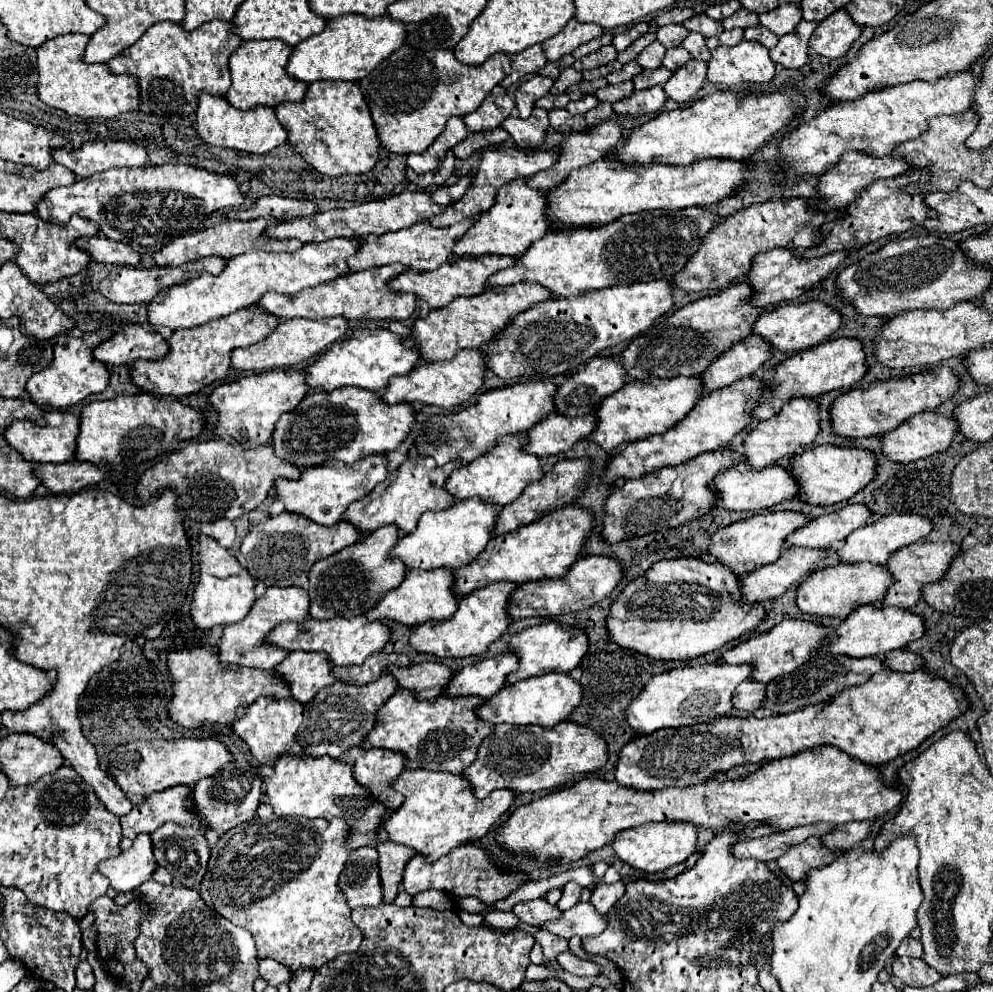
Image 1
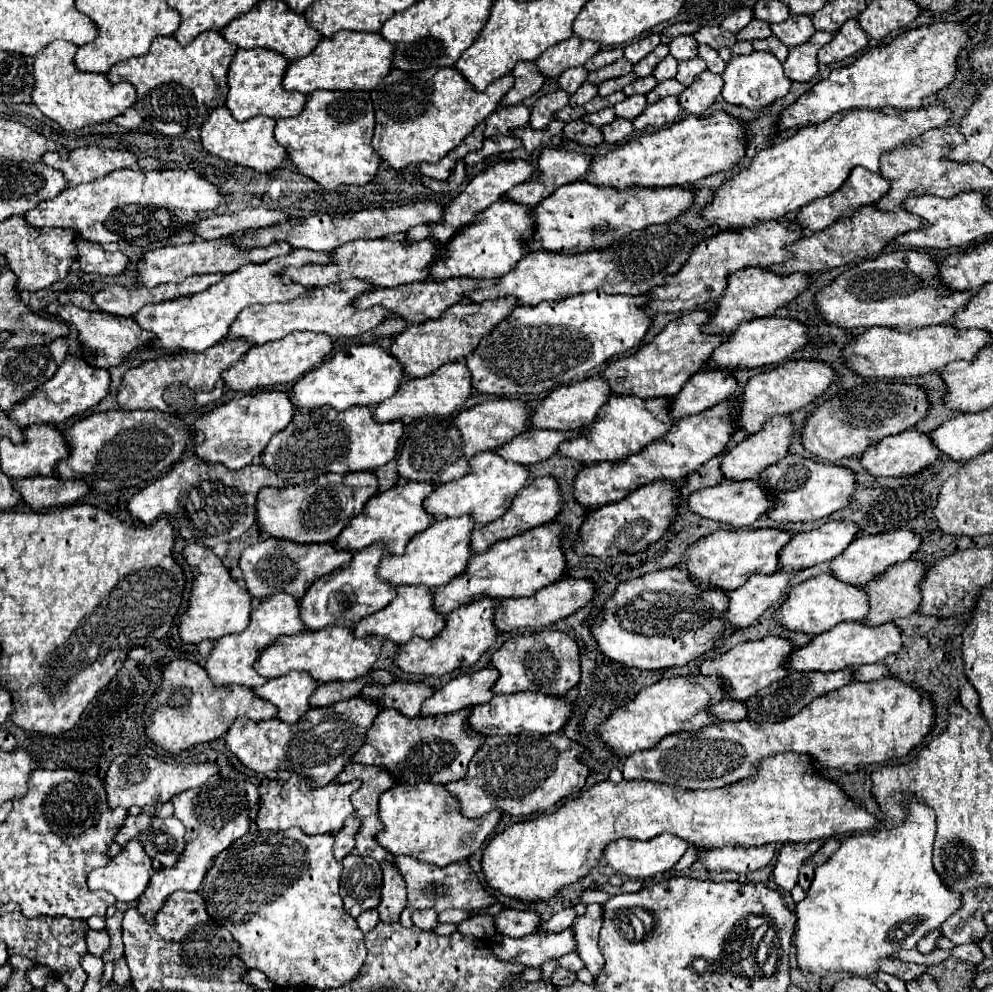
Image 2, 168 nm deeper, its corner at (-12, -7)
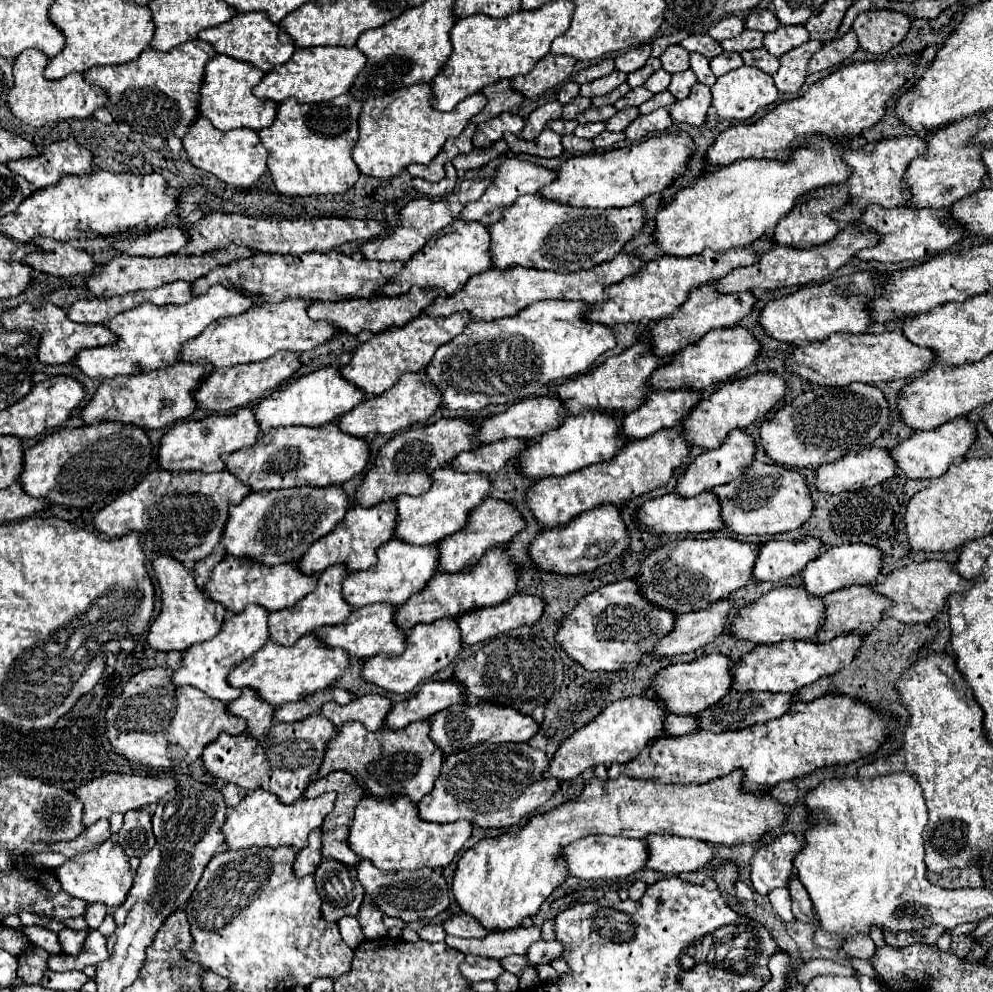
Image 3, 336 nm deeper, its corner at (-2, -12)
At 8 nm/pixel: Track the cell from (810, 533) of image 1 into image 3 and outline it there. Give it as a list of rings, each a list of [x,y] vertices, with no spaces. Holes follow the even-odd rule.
[[[804,537],[800,541],[768,541],[760,547],[754,565],[758,581],[782,581],[804,571],[804,565],[820,557],[824,545],[818,537]]]

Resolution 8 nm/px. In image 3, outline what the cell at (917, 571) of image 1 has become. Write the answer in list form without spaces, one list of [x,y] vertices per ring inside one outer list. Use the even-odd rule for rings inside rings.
[[[852,585],[824,597],[826,623],[814,641],[830,641],[842,633],[852,633],[860,625],[876,625],[884,619],[892,601],[878,595],[872,585]]]

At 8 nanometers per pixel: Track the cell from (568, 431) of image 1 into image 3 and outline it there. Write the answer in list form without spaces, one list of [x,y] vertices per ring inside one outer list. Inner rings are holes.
[[[504,439],[488,445],[480,445],[476,451],[460,453],[454,461],[456,471],[480,471],[480,473],[496,473],[500,471],[510,459],[518,457],[528,447],[522,439]]]

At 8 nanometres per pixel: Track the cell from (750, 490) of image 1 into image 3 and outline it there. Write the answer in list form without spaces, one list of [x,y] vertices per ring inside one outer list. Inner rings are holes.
[[[712,491],[700,493],[696,497],[680,497],[676,493],[656,497],[640,507],[638,519],[648,531],[654,533],[700,533],[700,531],[718,531],[724,527],[722,505]]]

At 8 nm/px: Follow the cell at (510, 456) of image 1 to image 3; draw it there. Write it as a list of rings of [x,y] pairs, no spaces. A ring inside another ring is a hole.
[[[452,467],[438,469],[432,473],[436,481],[432,483],[428,493],[422,493],[418,497],[410,495],[398,495],[398,527],[396,527],[396,537],[412,543],[412,545],[432,545],[440,543],[442,539],[450,537],[452,533],[458,533],[468,525],[470,513],[488,497],[492,489],[492,481],[488,475],[482,473],[460,473],[454,471]]]

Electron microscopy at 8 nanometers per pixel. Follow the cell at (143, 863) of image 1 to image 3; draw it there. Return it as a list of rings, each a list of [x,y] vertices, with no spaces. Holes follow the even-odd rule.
[[[104,841],[100,849],[66,861],[62,867],[56,869],[56,875],[60,877],[60,883],[64,885],[64,891],[68,895],[84,899],[88,903],[104,903],[106,907],[118,907],[124,903],[124,897],[132,887],[132,871],[128,861],[130,857],[120,849],[118,843]]]

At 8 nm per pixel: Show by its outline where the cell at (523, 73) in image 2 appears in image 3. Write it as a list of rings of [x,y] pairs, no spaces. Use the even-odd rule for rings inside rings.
[[[500,79],[496,83],[490,83],[488,87],[482,89],[482,93],[488,97],[488,105],[482,109],[482,113],[478,113],[472,123],[484,123],[490,121],[494,117],[498,117],[504,111],[510,111],[512,107],[520,105],[524,95],[516,93],[516,89],[512,89],[512,81],[510,79]]]

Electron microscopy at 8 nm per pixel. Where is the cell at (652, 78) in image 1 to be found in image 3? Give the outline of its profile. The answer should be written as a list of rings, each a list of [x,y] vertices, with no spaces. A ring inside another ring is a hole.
[[[670,91],[656,93],[652,99],[648,99],[646,103],[640,105],[640,113],[652,113],[652,111],[658,109],[658,107],[666,107],[666,109],[668,109],[674,101],[676,101],[676,97],[674,97]]]

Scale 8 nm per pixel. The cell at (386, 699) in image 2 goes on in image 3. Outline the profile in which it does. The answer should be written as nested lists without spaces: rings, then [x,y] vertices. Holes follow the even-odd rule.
[[[368,693],[362,695],[354,701],[350,701],[348,705],[340,707],[336,703],[324,703],[320,713],[324,717],[328,717],[336,727],[340,727],[340,723],[348,723],[348,721],[360,721],[366,725],[368,731],[380,731],[386,723],[386,715],[388,709],[392,709],[394,703],[384,697],[384,695],[376,695],[376,693]]]

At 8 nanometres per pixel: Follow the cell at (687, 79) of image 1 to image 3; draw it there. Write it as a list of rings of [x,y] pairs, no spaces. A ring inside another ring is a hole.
[[[696,83],[690,89],[690,95],[682,101],[676,101],[670,107],[670,117],[680,123],[688,125],[702,125],[708,113],[708,107],[712,103],[712,93],[710,87],[704,83]]]

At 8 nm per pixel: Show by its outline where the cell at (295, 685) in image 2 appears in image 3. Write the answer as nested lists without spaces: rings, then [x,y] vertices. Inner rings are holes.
[[[242,689],[242,695],[228,705],[228,711],[238,717],[244,717],[248,721],[246,735],[264,739],[268,735],[270,727],[274,725],[276,707],[268,705],[268,701],[258,697],[256,689]]]

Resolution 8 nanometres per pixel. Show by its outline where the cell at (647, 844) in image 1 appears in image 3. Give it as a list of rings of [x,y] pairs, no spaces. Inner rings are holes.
[[[586,837],[564,849],[568,871],[580,879],[624,879],[636,871],[642,871],[648,863],[648,843],[644,839],[624,837]]]

